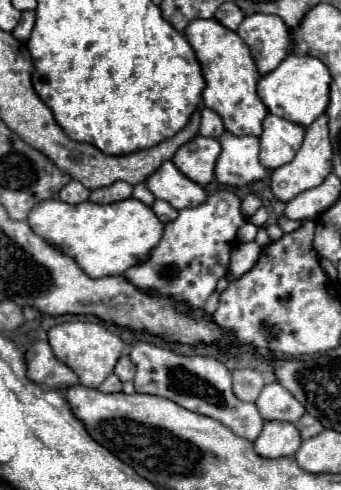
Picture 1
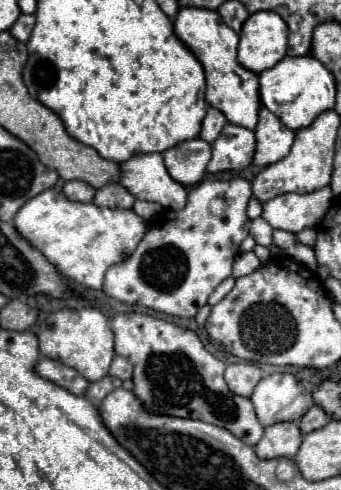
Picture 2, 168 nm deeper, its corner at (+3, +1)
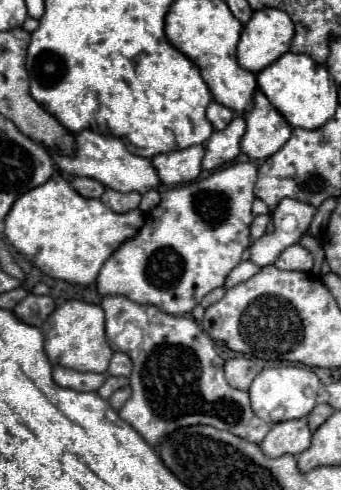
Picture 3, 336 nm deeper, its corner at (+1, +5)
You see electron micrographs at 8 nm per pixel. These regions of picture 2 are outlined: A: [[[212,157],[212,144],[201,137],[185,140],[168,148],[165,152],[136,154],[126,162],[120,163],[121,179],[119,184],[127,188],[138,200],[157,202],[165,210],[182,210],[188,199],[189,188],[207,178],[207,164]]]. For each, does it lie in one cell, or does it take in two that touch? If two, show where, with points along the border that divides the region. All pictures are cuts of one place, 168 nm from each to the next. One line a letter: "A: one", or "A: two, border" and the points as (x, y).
A: two, border (162, 153), (163, 163), (169, 175), (188, 188)

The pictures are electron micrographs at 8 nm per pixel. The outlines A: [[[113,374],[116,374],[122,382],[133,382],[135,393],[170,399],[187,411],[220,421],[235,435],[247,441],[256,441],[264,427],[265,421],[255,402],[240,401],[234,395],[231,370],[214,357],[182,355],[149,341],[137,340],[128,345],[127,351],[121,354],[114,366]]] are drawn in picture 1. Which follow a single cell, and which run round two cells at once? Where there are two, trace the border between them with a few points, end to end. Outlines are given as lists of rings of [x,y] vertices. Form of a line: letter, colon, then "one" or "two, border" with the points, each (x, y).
A: two, border (127, 350), (128, 357), (135, 367), (133, 381)

